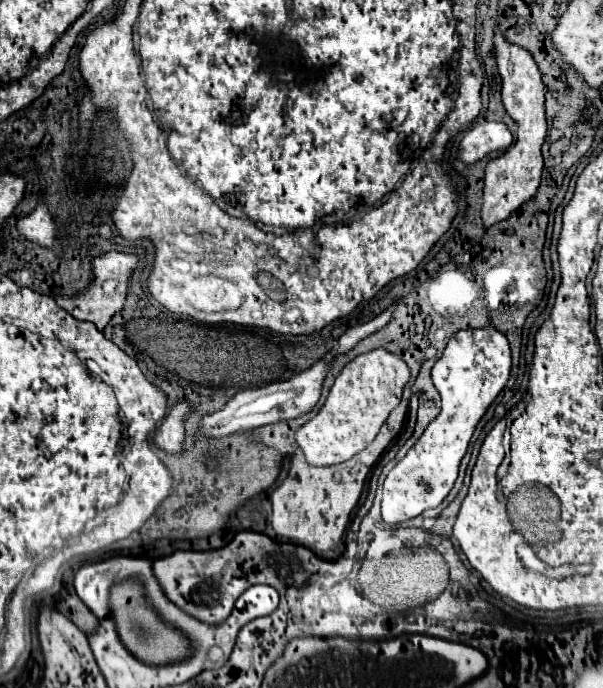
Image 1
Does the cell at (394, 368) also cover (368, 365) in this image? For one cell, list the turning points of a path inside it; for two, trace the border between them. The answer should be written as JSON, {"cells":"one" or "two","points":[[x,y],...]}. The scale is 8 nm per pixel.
{"cells":"one","points":[[390,377]]}

